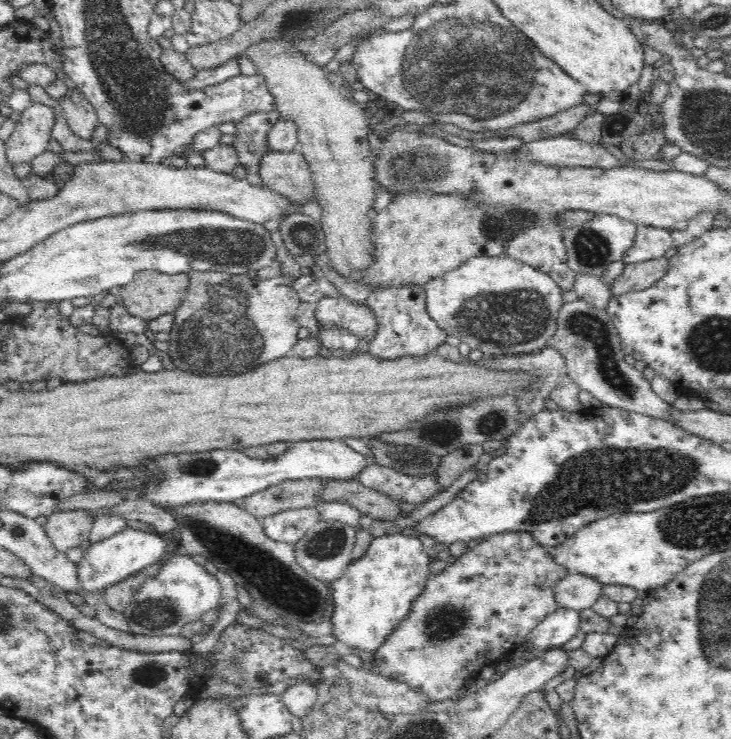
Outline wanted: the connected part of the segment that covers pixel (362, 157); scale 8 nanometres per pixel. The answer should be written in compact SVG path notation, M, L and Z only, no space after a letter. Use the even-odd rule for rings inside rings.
M271 43L270 45L256 45L245 52L258 71L268 77L271 92L275 94L277 110L285 117L292 117L298 121L300 132L298 134L299 151L304 154L310 168L316 188L316 198L321 206L321 225L325 232L327 254L331 260L331 268L357 280L357 274L365 265L371 263L369 255L369 222L370 208L374 203L372 151L366 140L369 133L369 124L366 122L364 112L355 101L344 98L326 77L320 66L306 62L301 56L291 56L285 52L286 47L292 43Z

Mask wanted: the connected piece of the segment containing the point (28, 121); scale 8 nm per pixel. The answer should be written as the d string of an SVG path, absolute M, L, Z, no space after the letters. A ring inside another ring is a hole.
M31 100L21 116L5 142L12 164L31 161L48 151L48 142L53 137L52 130L58 124L59 114L54 106Z

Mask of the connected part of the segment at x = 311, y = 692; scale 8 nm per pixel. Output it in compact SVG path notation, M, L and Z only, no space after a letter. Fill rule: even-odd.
M294 684L279 694L279 703L288 709L293 718L308 719L317 702L317 689L309 684Z

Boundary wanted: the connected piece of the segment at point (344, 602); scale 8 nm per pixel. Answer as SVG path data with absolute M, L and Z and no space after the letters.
M388 534L373 538L368 550L358 562L347 566L344 575L332 583L332 602L334 609L331 618L330 634L352 652L378 652L391 638L392 634L400 628L412 612L412 604L424 595L429 581L433 576L430 572L432 552L425 551L422 542L415 536Z

